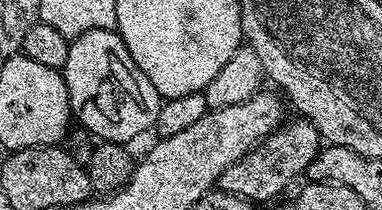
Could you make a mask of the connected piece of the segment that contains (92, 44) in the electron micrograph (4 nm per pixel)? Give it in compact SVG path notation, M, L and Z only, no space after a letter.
M94 29L74 38L69 47L69 59L65 59L65 67L61 72L74 120L86 129L92 138L100 142L131 143L134 137L141 136L146 129L154 130L161 98L153 83L149 83L145 71L141 71L141 67L133 63L122 37L115 29Z

